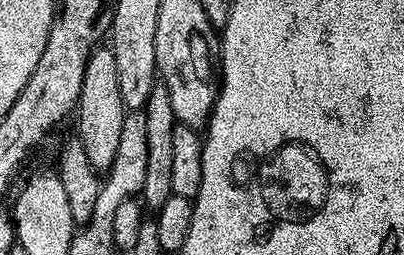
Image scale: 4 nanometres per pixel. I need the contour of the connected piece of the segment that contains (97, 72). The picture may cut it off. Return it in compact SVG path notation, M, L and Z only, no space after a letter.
M98 47L87 59L87 67L83 71L83 87L75 106L75 136L83 143L83 151L87 153L93 170L107 171L111 167L115 151L119 151L119 135L123 135L126 112L123 95L119 95L119 71L115 67L113 50Z

